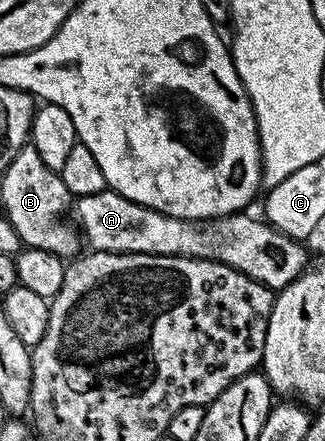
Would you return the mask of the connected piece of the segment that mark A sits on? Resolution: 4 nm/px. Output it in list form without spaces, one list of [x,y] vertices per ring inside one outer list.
[[[109,190],[100,194],[81,196],[77,199],[74,212],[78,214],[79,227],[87,245],[93,251],[120,253],[156,253],[159,256],[191,256],[194,259],[218,260],[221,264],[232,266],[240,273],[258,281],[263,287],[279,292],[291,282],[296,281],[307,271],[308,252],[306,246],[283,232],[276,231],[259,217],[252,218],[249,213],[234,213],[216,220],[182,220],[154,211],[143,204],[132,202],[118,192]]]

